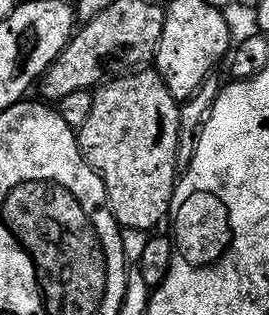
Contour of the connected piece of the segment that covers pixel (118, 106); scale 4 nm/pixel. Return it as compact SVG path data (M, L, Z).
M140 73L117 78L109 87L101 86L95 92L97 95L92 103L92 112L89 113L84 128L79 128L78 136L88 164L104 179L108 201L119 226L124 229L129 227L132 231L152 233L157 230L155 227L160 222L165 222L172 192L178 182L176 154L180 151L180 107L176 104L177 96L159 74L136 74Z

